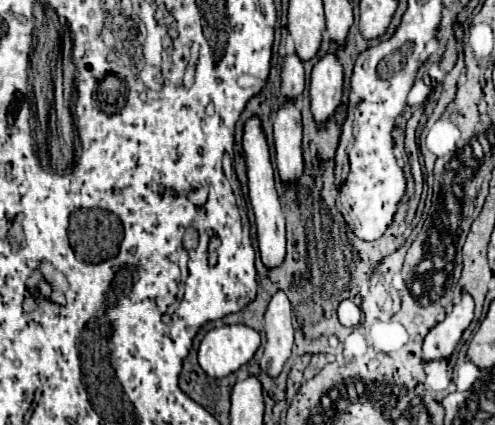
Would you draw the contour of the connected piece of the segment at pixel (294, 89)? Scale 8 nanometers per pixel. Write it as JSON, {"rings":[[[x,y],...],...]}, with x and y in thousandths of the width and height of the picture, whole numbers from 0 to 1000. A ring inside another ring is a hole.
{"rings":[[[578,127],[570,151],[570,221],[598,231],[614,212],[614,160],[610,141],[594,127]]]}

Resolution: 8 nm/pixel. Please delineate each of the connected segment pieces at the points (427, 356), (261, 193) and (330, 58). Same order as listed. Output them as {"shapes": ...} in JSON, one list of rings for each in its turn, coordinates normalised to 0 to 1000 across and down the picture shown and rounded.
{"shapes":[[[[945,687],[933,692],[929,711],[917,715],[909,739],[893,758],[885,758],[857,795],[857,847],[909,842],[933,781],[949,767],[958,744],[958,706]]],[[[505,273],[493,292],[493,329],[489,329],[489,348],[493,348],[493,372],[497,372],[497,391],[501,391],[501,442],[505,442],[505,480],[517,508],[517,536],[521,536],[521,574],[525,574],[525,602],[529,616],[549,631],[549,626],[566,626],[574,612],[574,593],[578,593],[578,551],[574,551],[574,504],[570,504],[570,485],[558,456],[558,438],[554,438],[554,400],[549,400],[549,381],[545,381],[545,348],[541,348],[541,329],[537,315],[529,306],[529,287],[521,273]]],[[[663,122],[634,151],[626,179],[626,240],[642,292],[675,268],[691,231],[691,202],[691,151],[679,127]]]]}

